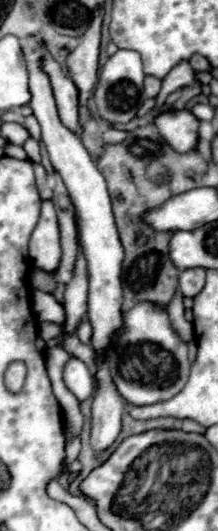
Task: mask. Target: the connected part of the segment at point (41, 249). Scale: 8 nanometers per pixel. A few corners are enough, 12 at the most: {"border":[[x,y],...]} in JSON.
{"border":[[42,202],[30,238],[32,266],[54,274],[60,266],[58,222]]}

